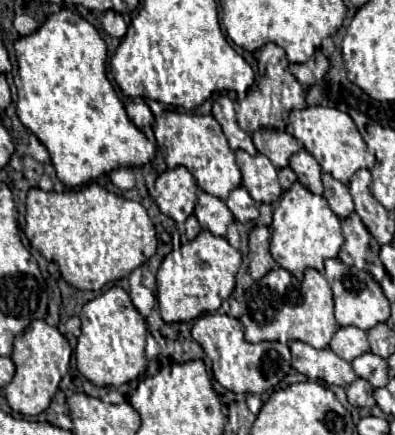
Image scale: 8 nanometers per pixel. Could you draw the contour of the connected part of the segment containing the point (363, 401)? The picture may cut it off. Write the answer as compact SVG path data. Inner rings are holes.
M356 379L352 385L346 387L346 395L350 405L354 407L374 407L376 401L372 399L374 387L366 379Z

